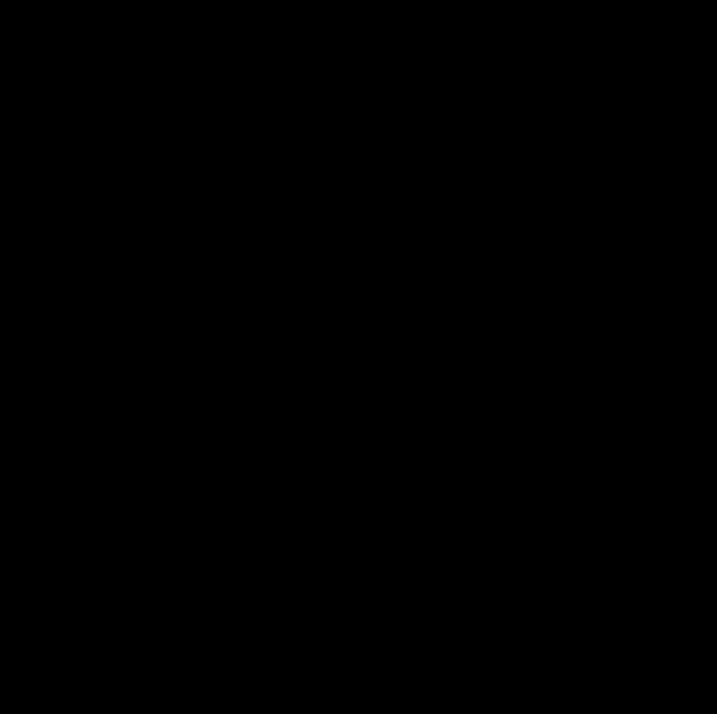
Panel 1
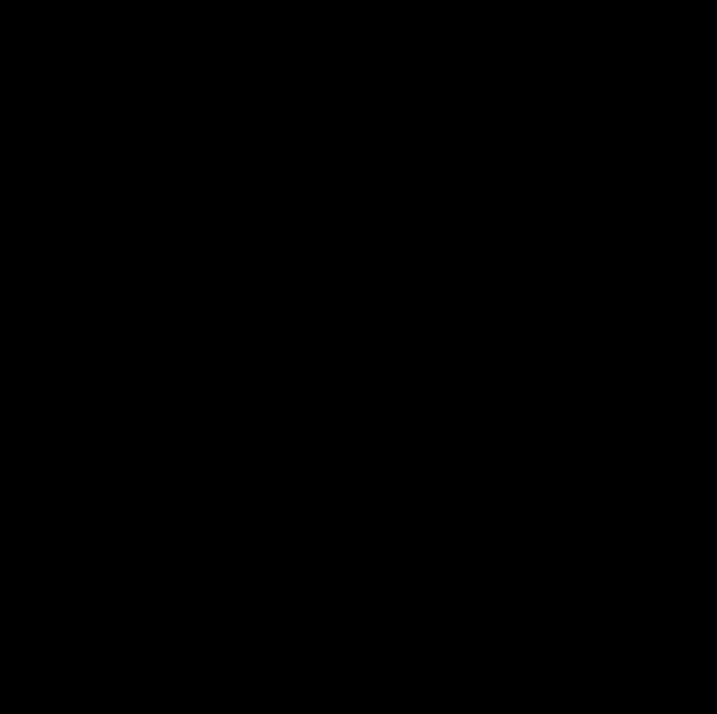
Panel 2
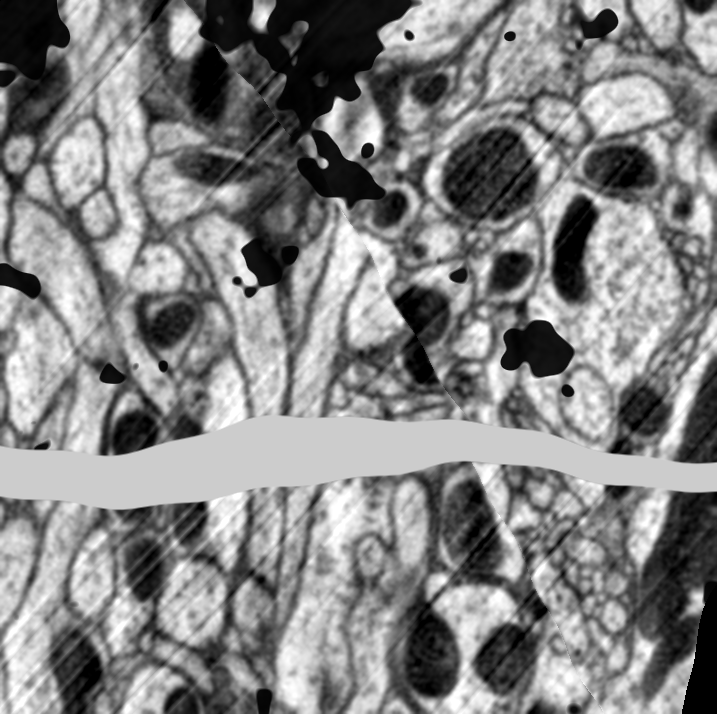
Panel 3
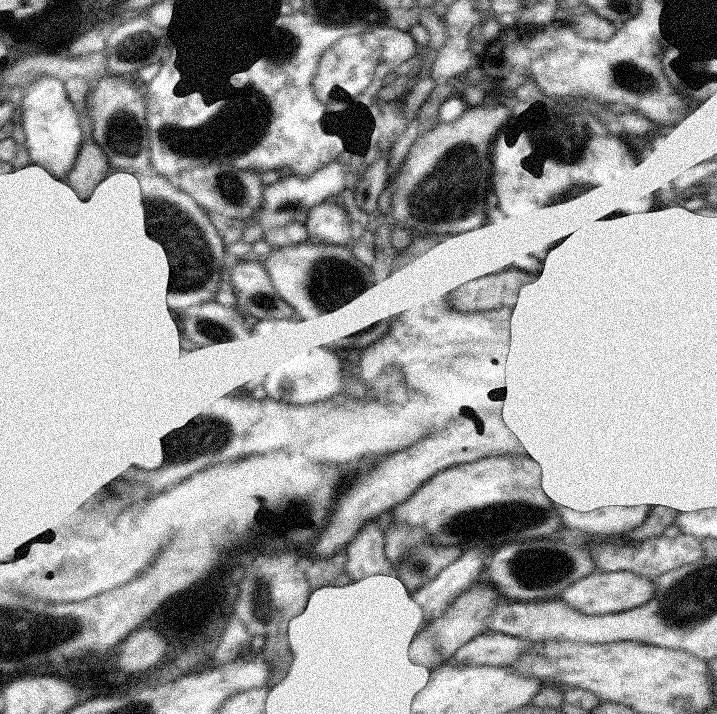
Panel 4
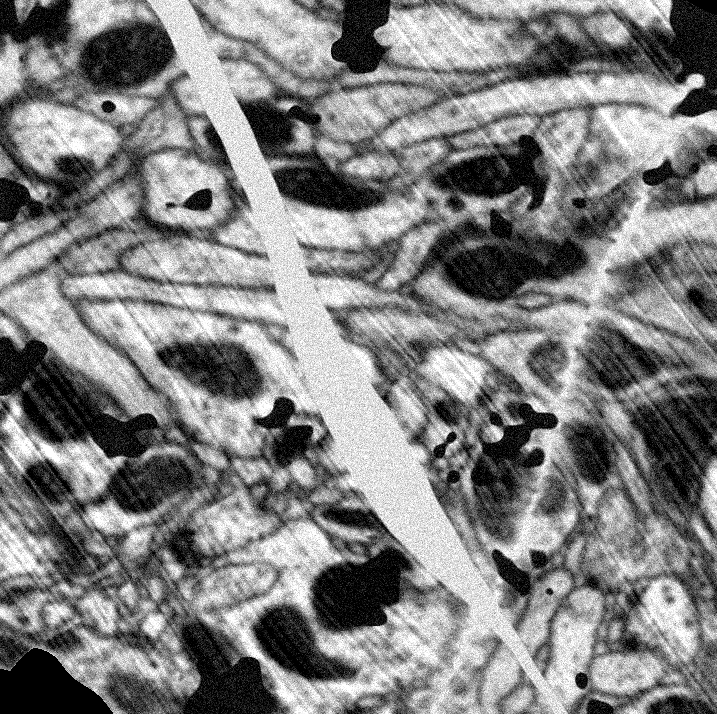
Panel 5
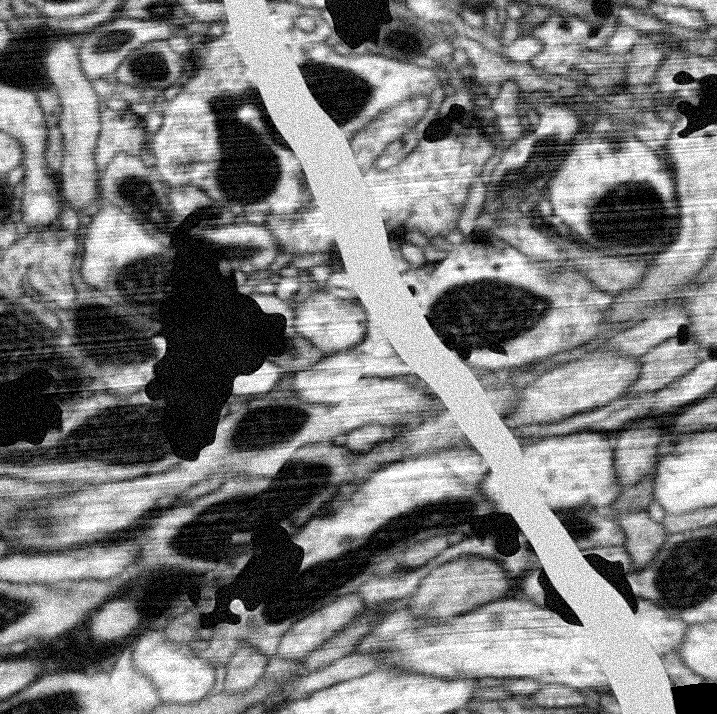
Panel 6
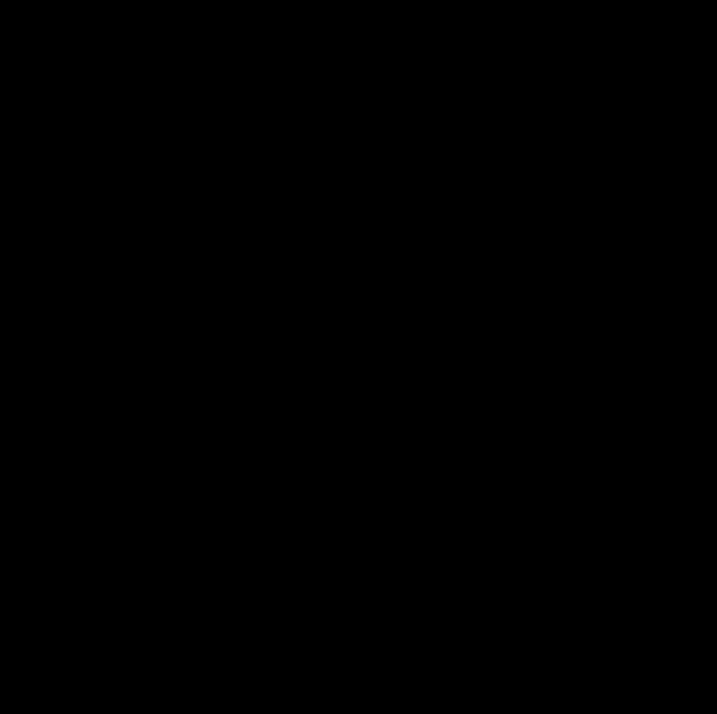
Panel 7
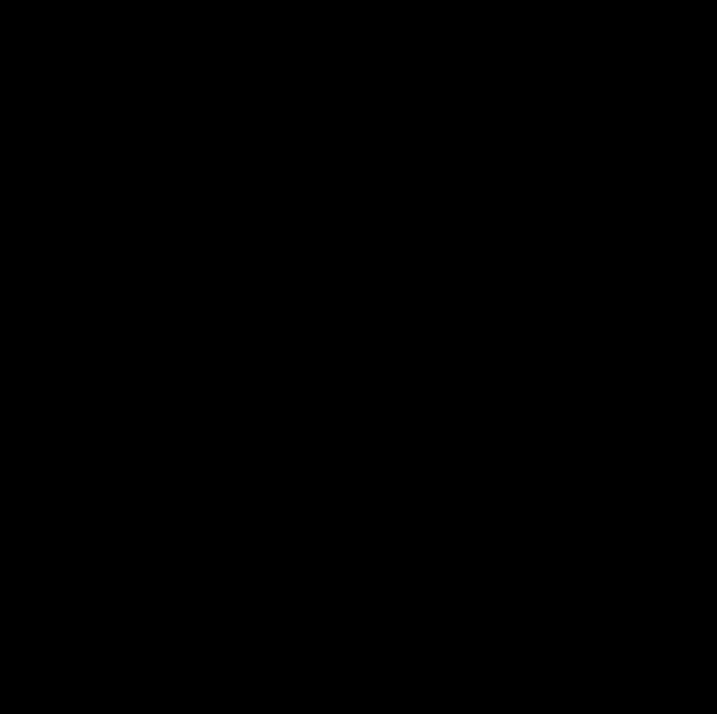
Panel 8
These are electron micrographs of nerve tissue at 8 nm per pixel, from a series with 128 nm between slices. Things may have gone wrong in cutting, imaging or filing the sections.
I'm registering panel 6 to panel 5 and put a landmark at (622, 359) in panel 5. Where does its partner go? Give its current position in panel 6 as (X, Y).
(103, 438)

